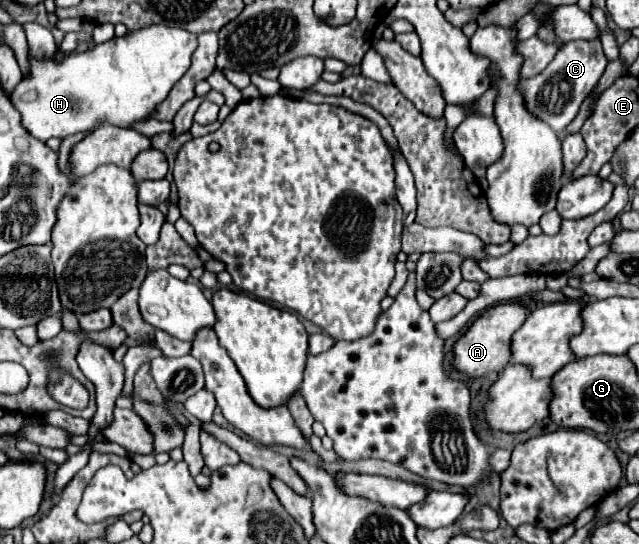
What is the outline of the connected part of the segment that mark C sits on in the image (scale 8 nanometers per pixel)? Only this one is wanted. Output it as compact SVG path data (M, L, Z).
M575 40L563 44L563 52L557 52L553 62L535 78L519 82L519 92L523 94L525 108L535 118L549 124L555 132L563 130L567 124L571 124L583 104L583 100L591 94L591 90L597 86L599 78L603 76L607 66L607 58L603 54L599 40Z

